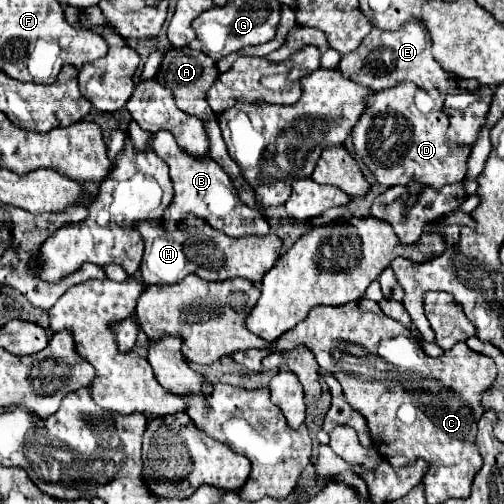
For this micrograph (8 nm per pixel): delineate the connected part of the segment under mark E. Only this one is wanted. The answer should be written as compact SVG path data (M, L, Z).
M409 20L401 26L401 30L395 32L383 32L383 30L373 27L370 34L362 41L361 46L366 48L366 52L370 53L375 49L375 58L371 58L371 54L367 58L359 58L357 52L345 54L339 62L339 70L345 78L363 84L367 88L371 88L373 92L381 92L385 88L393 88L399 82L413 82L417 87L430 91L437 88L443 88L447 85L447 81L458 79L455 74L445 72L437 63L431 54L432 41L425 26L417 20Z

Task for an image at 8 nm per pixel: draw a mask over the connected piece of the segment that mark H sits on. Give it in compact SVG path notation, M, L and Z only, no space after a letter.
M187 214L185 218L179 220L175 232L165 232L163 230L163 218L151 218L147 222L137 222L135 228L141 232L141 238L145 242L145 254L141 262L141 276L145 284L173 284L181 282L187 274L197 274L205 280L211 282L221 282L227 278L247 278L251 282L261 282L265 272L277 262L279 250L281 250L281 240L277 234L265 234L265 236L241 236L241 238L231 238L215 228L209 226L209 222L197 218L195 214Z

